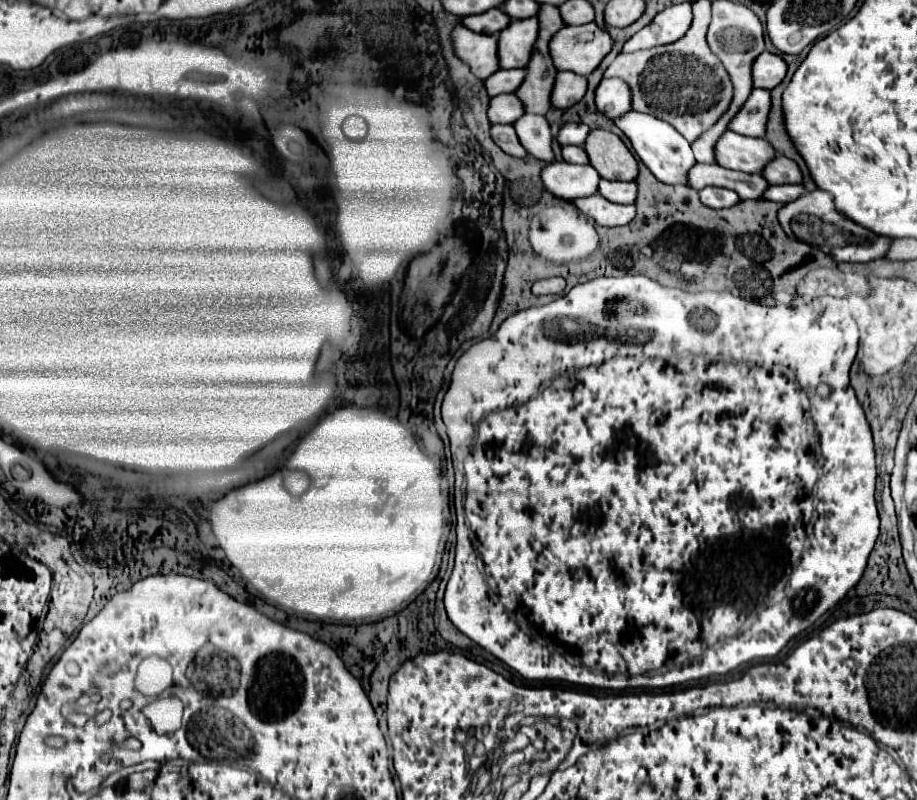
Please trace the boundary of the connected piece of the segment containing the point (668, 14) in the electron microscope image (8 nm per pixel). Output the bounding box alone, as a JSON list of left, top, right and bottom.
[623,3,693,53]

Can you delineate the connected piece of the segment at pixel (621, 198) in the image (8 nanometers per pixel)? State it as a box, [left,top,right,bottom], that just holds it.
[599,181,637,203]

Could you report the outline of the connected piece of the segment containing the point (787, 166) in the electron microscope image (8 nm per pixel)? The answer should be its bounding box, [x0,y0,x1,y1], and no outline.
[763,157,803,185]

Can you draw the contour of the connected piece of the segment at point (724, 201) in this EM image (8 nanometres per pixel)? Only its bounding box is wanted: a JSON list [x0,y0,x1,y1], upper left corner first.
[699,187,741,209]

